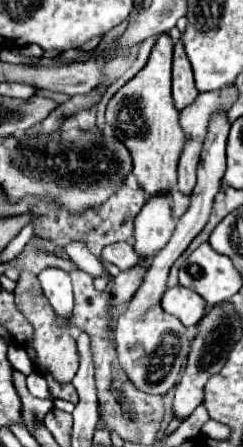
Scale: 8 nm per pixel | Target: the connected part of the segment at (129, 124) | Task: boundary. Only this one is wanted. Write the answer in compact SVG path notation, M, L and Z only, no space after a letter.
M162 34L152 48L148 64L118 90L106 108L106 122L128 146L134 160L134 176L148 198L168 194L176 186L176 166L184 146L184 132L180 130L178 112L170 96L170 70L172 42L166 34Z

